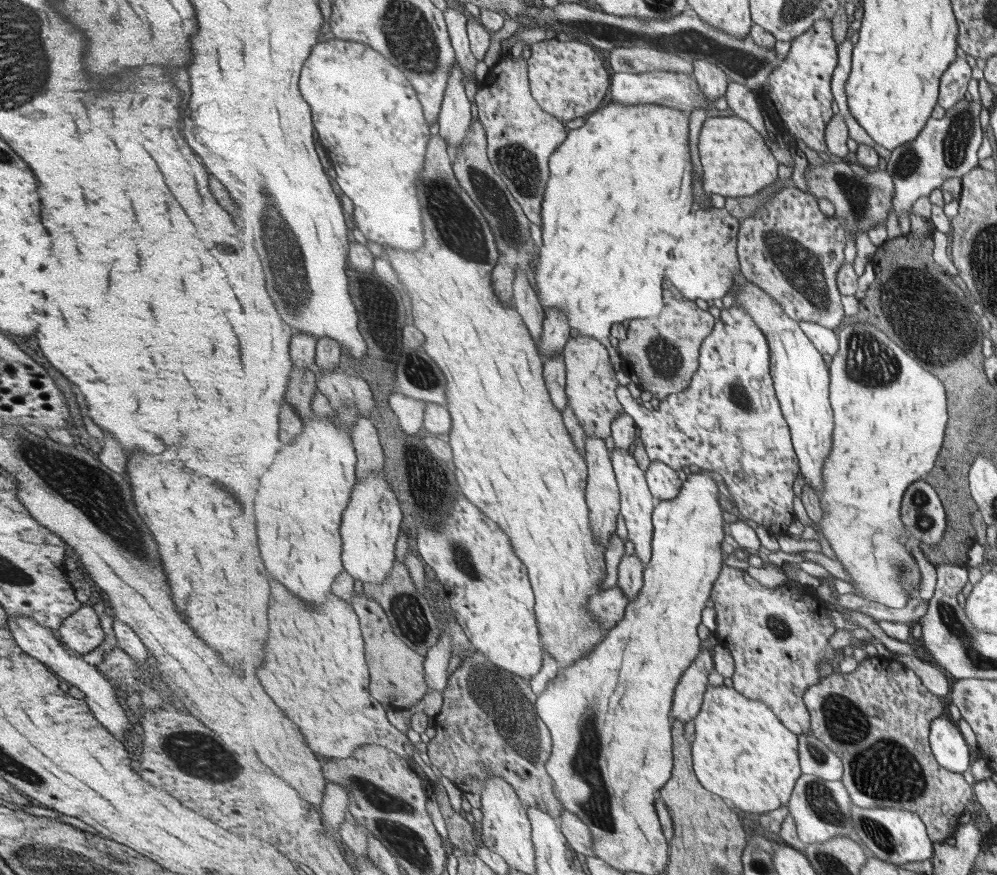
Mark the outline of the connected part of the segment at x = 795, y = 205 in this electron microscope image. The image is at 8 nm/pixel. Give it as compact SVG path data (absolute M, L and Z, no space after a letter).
M788 186L781 192L778 192L774 198L769 202L766 202L755 216L748 217L747 219L741 220L740 233L738 236L739 246L738 255L742 262L742 274L746 276L751 282L754 282L757 286L760 286L767 294L770 294L782 307L783 310L798 323L801 321L815 322L824 326L825 328L834 329L838 331L843 326L843 318L846 316L846 310L842 303L842 294L838 287L838 272L842 268L845 262L845 227L840 224L840 219L837 216L826 216L821 212L819 208L819 202L817 197L811 193L805 193L799 188L794 186Z

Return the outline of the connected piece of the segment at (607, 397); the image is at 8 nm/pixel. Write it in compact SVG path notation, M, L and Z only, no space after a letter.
M578 334L571 337L564 348L565 364L567 364L567 400L568 406L575 409L575 414L581 421L588 438L612 437L613 421L625 413L622 403L619 402L619 380L609 350L599 339L589 335Z

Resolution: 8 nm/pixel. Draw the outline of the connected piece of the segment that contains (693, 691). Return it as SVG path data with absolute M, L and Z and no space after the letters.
M706 646L679 681L672 708L673 719L687 722L698 718L702 712L704 696L710 688L709 674L713 670L715 670L713 652L711 647Z

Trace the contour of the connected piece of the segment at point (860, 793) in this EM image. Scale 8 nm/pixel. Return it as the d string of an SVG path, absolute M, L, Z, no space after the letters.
M875 655L865 658L860 662L859 668L851 673L832 673L829 676L822 678L819 684L813 684L807 689L805 702L810 710L812 720L811 733L819 740L823 741L839 758L844 762L844 775L842 782L849 792L852 804L861 808L899 808L901 810L910 810L917 813L925 822L928 828L928 833L934 843L946 841L956 834L956 830L960 827L959 818L965 814L967 806L974 804L976 794L974 793L974 785L969 784L965 780L965 776L961 773L949 770L944 767L938 758L934 755L933 748L930 743L930 732L932 722L939 717L946 716L947 702L941 699L940 696L933 694L926 686L916 672L913 672L905 663L895 660L895 658L887 659L883 656Z

